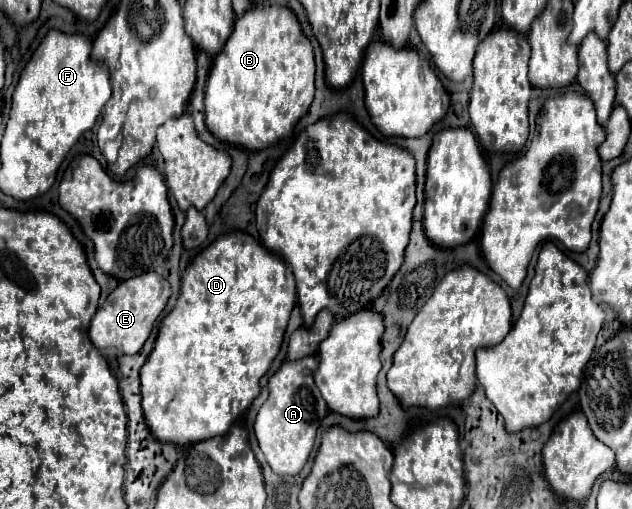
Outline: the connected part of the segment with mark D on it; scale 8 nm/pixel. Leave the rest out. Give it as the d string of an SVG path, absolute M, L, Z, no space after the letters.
M228 232L218 236L210 246L206 246L200 254L196 254L188 268L182 274L180 280L180 296L176 300L176 306L172 308L172 312L162 320L154 350L150 352L146 364L142 366L140 372L140 382L142 382L142 410L144 410L144 418L146 424L150 426L152 434L160 440L160 442L176 442L176 444L192 444L192 442L200 442L200 440L210 440L216 436L224 436L232 422L252 404L252 400L258 396L258 382L260 378L266 374L266 370L270 368L272 360L276 358L280 344L284 340L284 330L290 318L290 312L296 304L296 286L294 286L294 276L290 266L286 266L280 258L276 258L270 250L266 250L262 244L258 244L250 234L246 232Z

